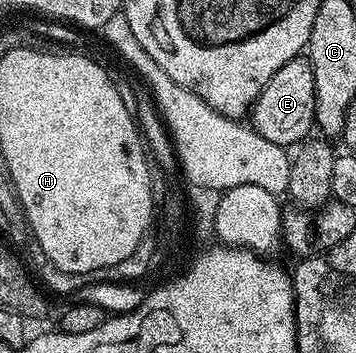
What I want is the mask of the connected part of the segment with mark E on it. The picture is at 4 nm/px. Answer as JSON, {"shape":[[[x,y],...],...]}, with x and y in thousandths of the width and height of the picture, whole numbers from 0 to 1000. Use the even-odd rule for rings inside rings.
{"shape":[[[862,159],[820,164],[792,181],[792,193],[770,204],[770,215],[758,215],[747,249],[736,249],[736,261],[719,275],[719,292],[702,314],[702,354],[725,374],[725,385],[747,385],[747,397],[770,408],[820,419],[874,382],[865,377],[874,368],[879,374],[885,343],[882,193]]]}

